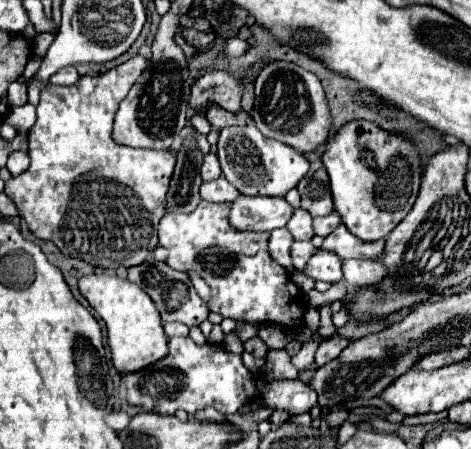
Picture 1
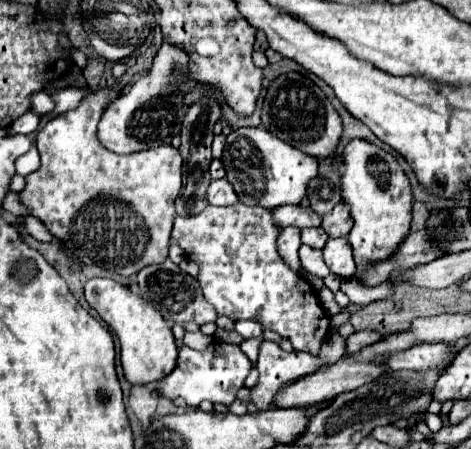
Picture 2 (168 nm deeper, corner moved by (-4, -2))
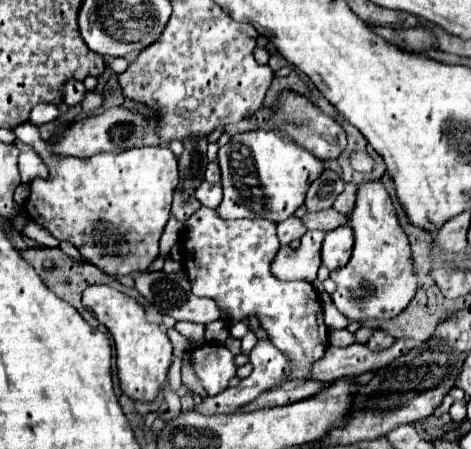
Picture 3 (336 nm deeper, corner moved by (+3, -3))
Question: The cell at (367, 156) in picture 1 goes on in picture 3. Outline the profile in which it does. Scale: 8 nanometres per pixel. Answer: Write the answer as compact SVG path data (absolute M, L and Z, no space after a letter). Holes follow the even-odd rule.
M381 181L359 185L349 225L355 231L355 247L351 261L331 273L331 279L337 285L331 299L349 321L393 319L417 293L417 275L413 269L409 239L397 221L393 201Z

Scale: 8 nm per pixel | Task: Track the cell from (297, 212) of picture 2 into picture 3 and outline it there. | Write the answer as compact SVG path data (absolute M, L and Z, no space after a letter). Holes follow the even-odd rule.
M325 209L325 211L317 211L317 213L307 213L303 219L307 229L321 229L321 231L333 231L341 225L345 225L349 221L349 213L347 215L341 215L337 211L331 209Z

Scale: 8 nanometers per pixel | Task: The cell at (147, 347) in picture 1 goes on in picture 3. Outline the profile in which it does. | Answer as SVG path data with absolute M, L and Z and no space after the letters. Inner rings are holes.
M91 285L83 293L83 305L87 307L93 317L103 323L113 341L115 341L115 351L117 351L117 375L121 383L121 391L141 403L151 403L155 401L159 387L167 379L167 371L171 365L173 357L173 347L165 331L161 331L159 325L153 325L145 317L145 309L129 295L109 287L109 285Z

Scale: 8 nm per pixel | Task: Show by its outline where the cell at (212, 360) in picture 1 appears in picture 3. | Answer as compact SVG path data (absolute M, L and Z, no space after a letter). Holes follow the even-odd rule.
M205 343L191 351L191 367L195 369L201 385L209 397L229 387L229 381L237 373L235 357L225 345Z

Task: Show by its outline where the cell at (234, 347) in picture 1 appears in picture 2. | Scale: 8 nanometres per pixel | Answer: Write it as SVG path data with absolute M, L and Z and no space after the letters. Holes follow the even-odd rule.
M254 338L254 340L244 340L244 342L240 344L242 352L244 352L252 362L256 362L256 358L258 358L258 346L260 346L260 342L262 342L262 340Z

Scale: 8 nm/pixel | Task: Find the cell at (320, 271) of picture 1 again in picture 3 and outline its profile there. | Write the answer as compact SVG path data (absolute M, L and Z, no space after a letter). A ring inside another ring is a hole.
M349 225L337 227L325 235L323 241L323 265L329 267L329 271L345 267L345 263L351 257L353 249L353 229Z

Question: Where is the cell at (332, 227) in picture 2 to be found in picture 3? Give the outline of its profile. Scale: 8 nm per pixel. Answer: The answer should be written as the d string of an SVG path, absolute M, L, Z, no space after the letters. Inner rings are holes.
M347 183L343 193L337 197L333 209L337 209L339 213L351 213L353 211L353 203L355 203L355 195L357 195L357 185L355 183Z

